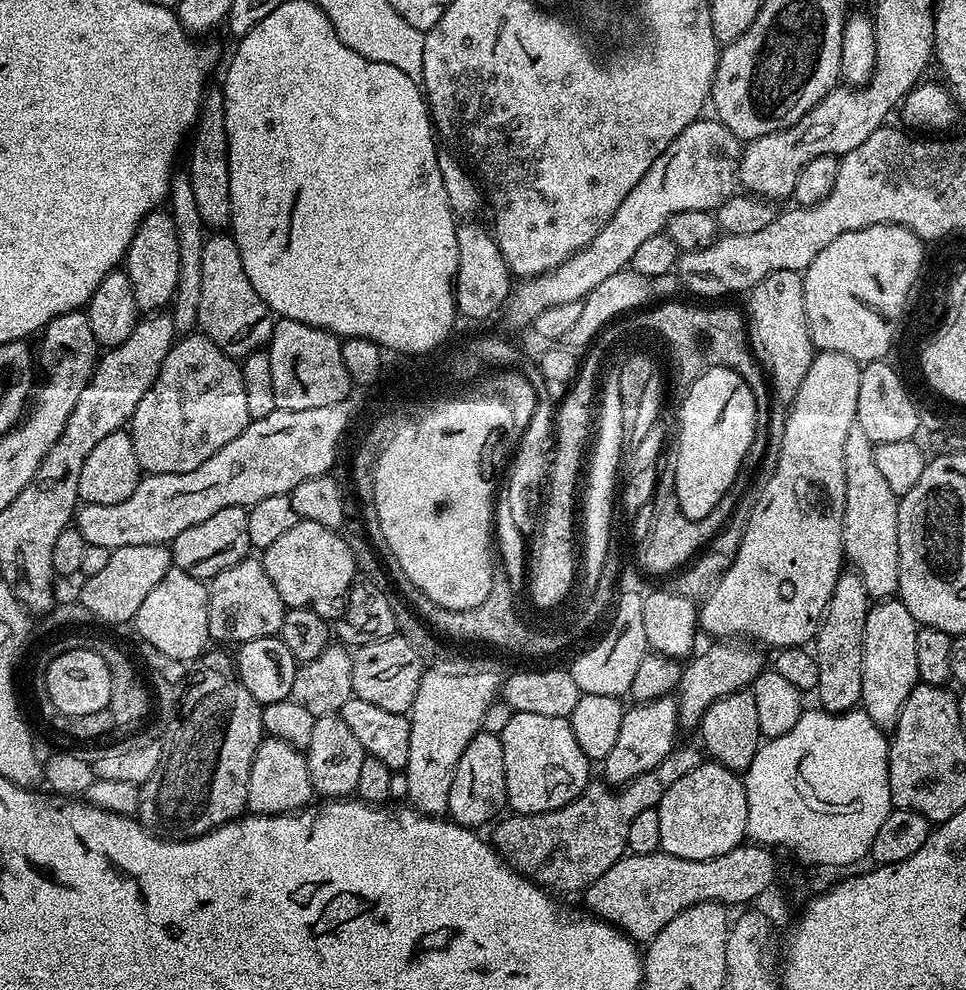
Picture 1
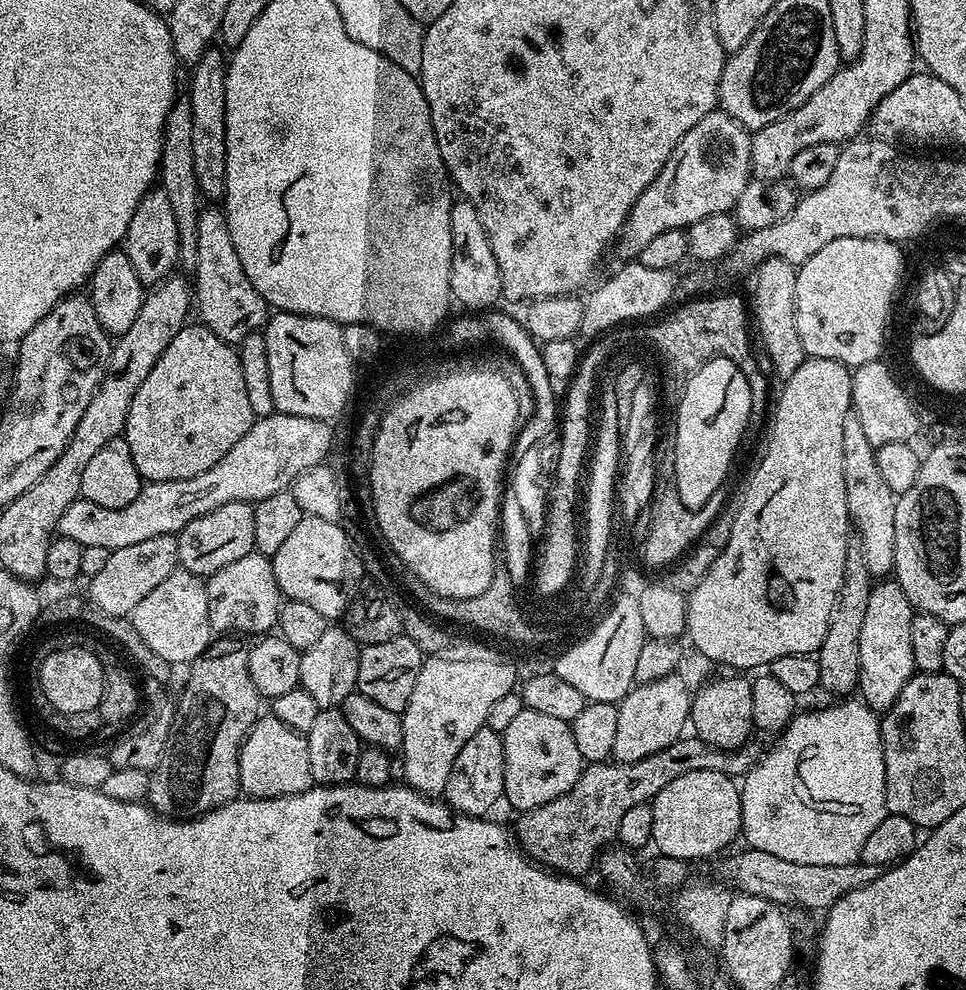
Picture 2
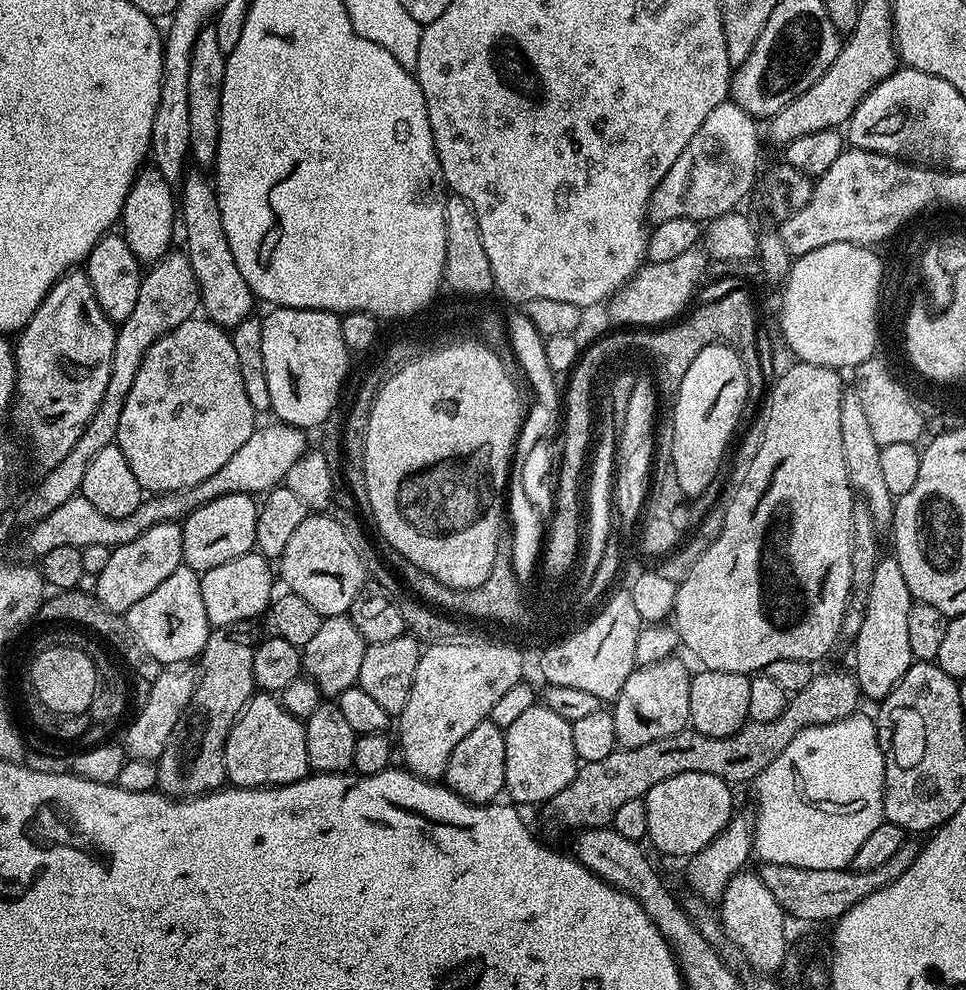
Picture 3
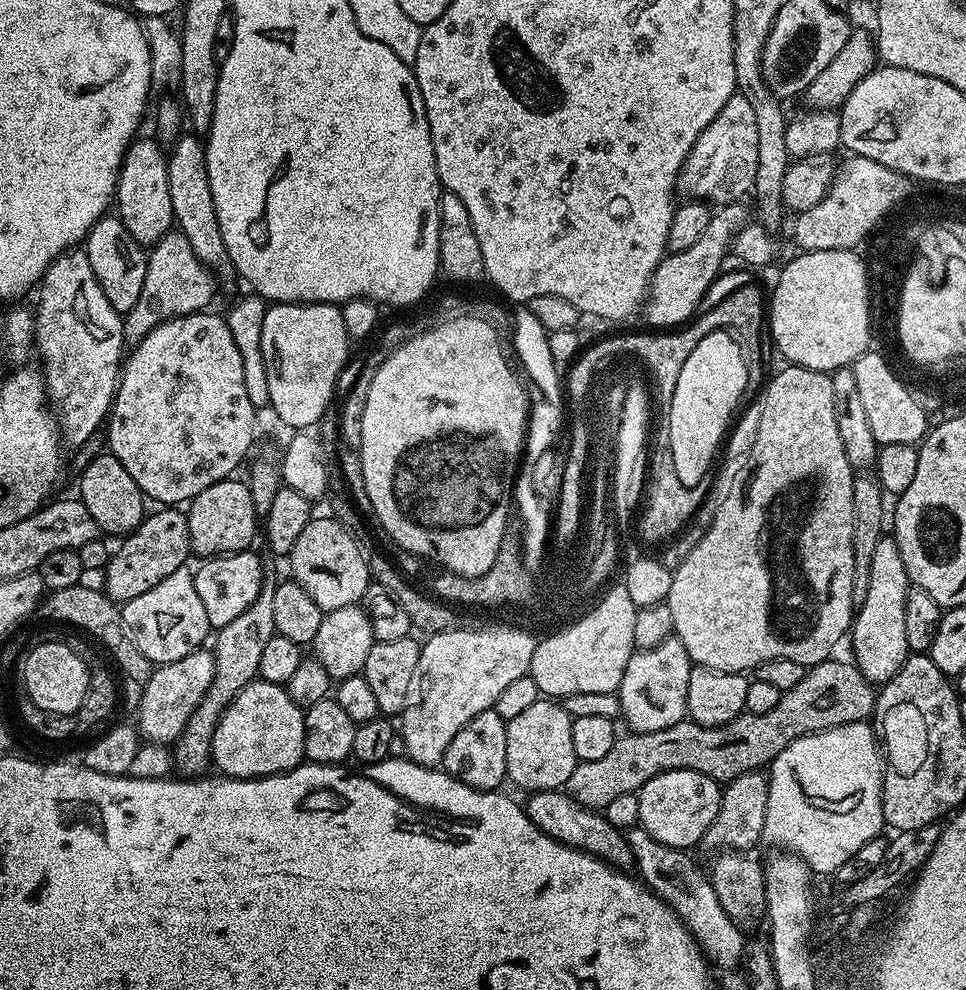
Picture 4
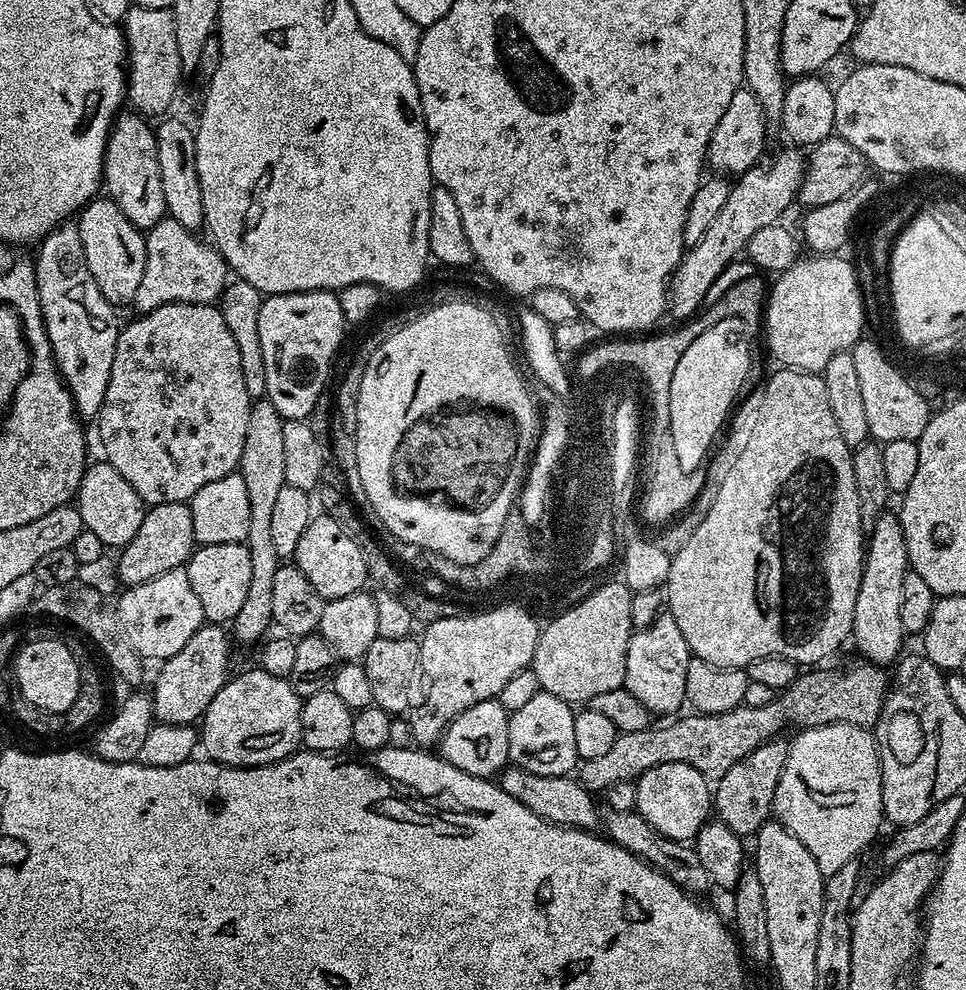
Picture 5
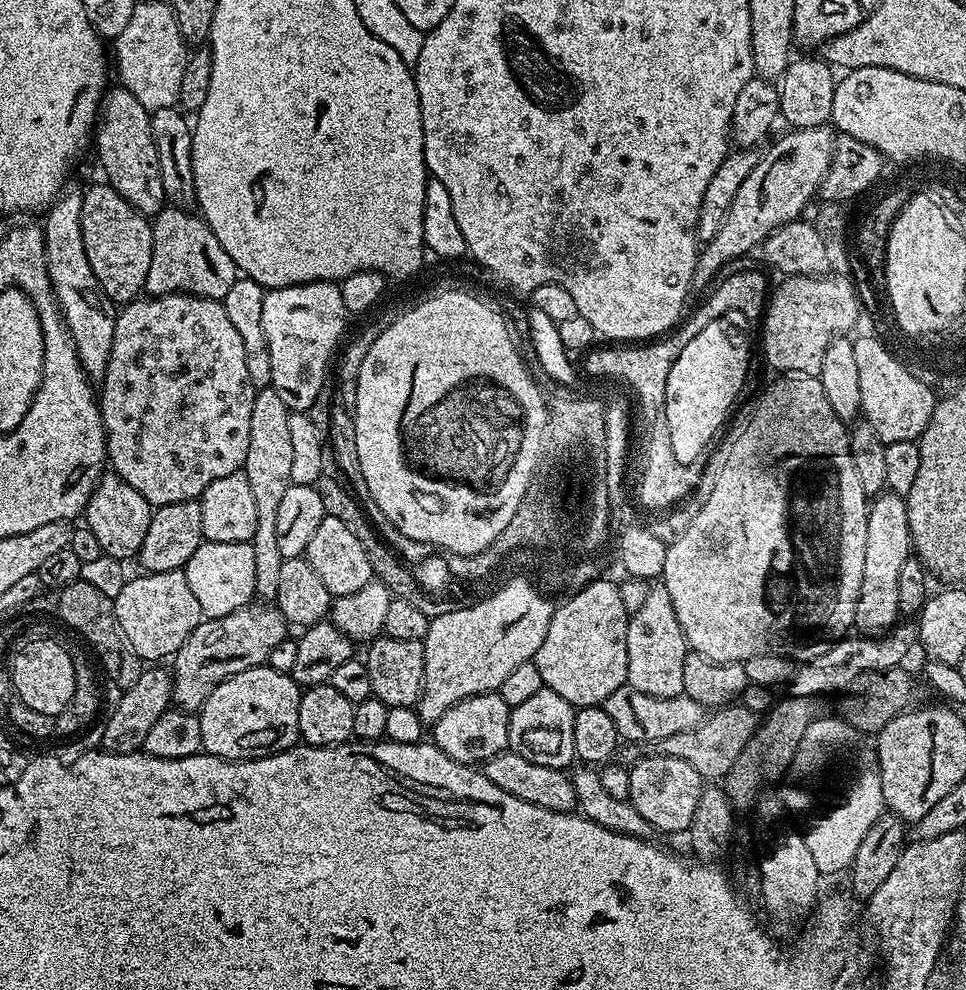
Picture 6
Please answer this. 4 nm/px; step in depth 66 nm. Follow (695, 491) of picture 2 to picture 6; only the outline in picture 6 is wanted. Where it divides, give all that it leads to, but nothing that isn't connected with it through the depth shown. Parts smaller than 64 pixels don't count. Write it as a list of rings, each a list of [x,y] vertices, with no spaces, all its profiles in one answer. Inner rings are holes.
[[[727,312],[722,318],[714,318],[710,326],[705,326],[686,346],[682,346],[682,354],[670,366],[670,374],[666,378],[666,426],[670,438],[670,450],[683,464],[695,464],[701,459],[700,448],[708,444],[720,432],[720,427],[728,420],[740,391],[744,388],[744,379],[748,376],[748,328],[750,322],[741,312]]]

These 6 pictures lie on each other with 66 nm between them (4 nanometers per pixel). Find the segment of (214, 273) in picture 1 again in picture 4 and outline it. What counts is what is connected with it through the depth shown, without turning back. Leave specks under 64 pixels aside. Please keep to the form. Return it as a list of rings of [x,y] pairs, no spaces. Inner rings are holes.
[[[192,134],[181,135],[171,145],[172,152],[170,148],[166,156],[172,218],[175,227],[184,235],[186,242],[190,242],[200,261],[211,268],[221,281],[233,279],[234,269],[226,254],[226,242],[222,242],[222,230],[218,230],[218,214],[214,214],[214,194],[210,194],[204,144],[195,139],[199,140]]]

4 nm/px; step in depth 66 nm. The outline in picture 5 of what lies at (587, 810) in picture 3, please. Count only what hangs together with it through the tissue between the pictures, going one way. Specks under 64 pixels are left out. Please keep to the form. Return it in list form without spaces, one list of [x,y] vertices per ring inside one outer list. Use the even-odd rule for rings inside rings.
[[[867,662],[861,663],[861,668],[852,668],[849,672],[816,672],[820,670],[808,670],[805,674],[797,675],[797,678],[790,687],[784,689],[783,692],[777,695],[776,699],[771,700],[766,706],[754,706],[753,708],[738,707],[734,710],[726,710],[722,714],[712,714],[710,716],[705,716],[703,714],[691,714],[692,716],[681,715],[679,718],[681,720],[676,720],[673,724],[664,724],[661,728],[656,728],[656,726],[649,726],[645,731],[638,732],[621,732],[616,737],[614,746],[610,746],[610,751],[607,754],[601,754],[598,758],[590,758],[589,760],[583,761],[578,768],[578,779],[589,792],[593,794],[603,793],[604,789],[614,786],[614,782],[626,782],[627,780],[635,781],[636,777],[640,776],[646,770],[650,770],[654,766],[659,764],[665,764],[666,762],[686,762],[687,764],[692,764],[694,770],[701,772],[704,777],[710,782],[715,782],[722,778],[722,774],[726,774],[726,770],[730,770],[730,766],[734,766],[738,762],[742,762],[742,758],[746,758],[748,754],[754,750],[758,750],[758,746],[762,746],[767,740],[775,740],[781,735],[780,732],[784,727],[792,728],[791,730],[803,730],[806,728],[817,728],[818,726],[826,726],[827,724],[853,724],[859,728],[867,728],[869,730],[875,729],[876,723],[880,721],[880,715],[882,714],[882,706],[884,705],[884,699],[887,698],[890,691],[890,676],[883,667],[870,664]]]

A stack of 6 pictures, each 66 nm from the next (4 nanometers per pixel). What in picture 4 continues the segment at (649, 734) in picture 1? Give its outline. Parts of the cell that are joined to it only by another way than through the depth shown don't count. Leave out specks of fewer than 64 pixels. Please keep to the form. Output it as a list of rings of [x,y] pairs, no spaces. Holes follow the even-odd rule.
[[[675,638],[663,640],[653,648],[633,651],[618,689],[620,716],[632,732],[666,730],[666,726],[674,726],[687,717],[686,685],[690,683],[693,666],[692,659],[686,654],[686,646]]]

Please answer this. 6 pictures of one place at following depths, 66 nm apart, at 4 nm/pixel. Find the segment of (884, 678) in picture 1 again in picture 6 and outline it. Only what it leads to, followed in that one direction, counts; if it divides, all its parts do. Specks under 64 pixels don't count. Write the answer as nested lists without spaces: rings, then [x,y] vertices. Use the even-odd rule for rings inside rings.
[[[887,490],[871,497],[866,518],[866,559],[862,562],[862,590],[858,594],[856,624],[869,638],[880,638],[901,619],[898,606],[898,578],[902,566],[913,555],[908,501]]]

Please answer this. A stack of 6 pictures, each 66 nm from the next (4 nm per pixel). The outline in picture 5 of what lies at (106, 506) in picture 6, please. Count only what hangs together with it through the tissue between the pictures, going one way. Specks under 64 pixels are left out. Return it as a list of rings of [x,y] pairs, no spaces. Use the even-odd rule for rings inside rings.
[[[106,462],[99,463],[89,463],[85,469],[84,478],[80,483],[80,491],[76,494],[74,507],[80,512],[85,529],[90,534],[102,538],[105,549],[119,550],[129,544],[134,536],[138,534],[138,528],[142,526],[144,521],[146,505],[144,499],[134,490],[134,486],[130,486],[130,482],[126,482],[126,478],[122,478],[122,474],[118,474],[118,470],[114,470],[114,466],[110,466]]]

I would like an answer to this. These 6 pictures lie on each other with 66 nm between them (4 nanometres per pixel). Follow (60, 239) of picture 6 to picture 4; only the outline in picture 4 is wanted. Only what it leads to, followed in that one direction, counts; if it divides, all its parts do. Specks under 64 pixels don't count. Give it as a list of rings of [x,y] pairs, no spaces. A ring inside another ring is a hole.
[[[83,247],[67,248],[58,258],[54,258],[54,262],[44,271],[44,279],[38,285],[39,292],[40,301],[34,304],[34,348],[42,365],[44,391],[56,423],[60,426],[63,443],[69,449],[79,450],[93,439],[92,435],[99,428],[101,431],[112,411],[112,399],[116,397],[116,385],[126,356],[124,322],[121,313],[116,312],[114,306],[110,306],[106,294],[102,294],[102,286],[98,286],[98,278],[94,278],[90,258]]]

